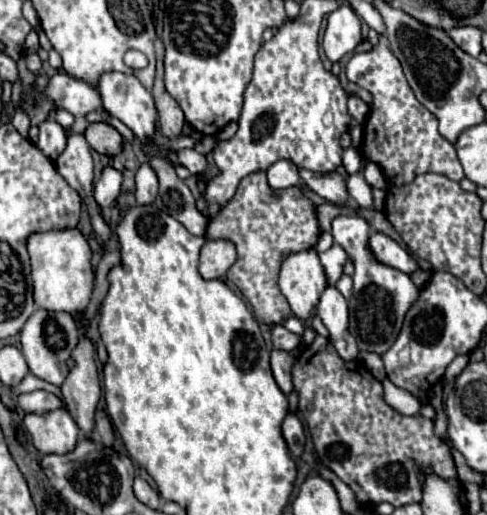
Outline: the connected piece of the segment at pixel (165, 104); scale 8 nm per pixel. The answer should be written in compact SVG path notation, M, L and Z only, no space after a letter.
M160 39L154 41L156 45L156 81L152 87L152 95L156 101L156 109L158 109L158 119L160 119L160 133L166 137L178 137L184 125L184 113L180 109L180 105L172 99L172 95L166 91L164 87L164 45Z

